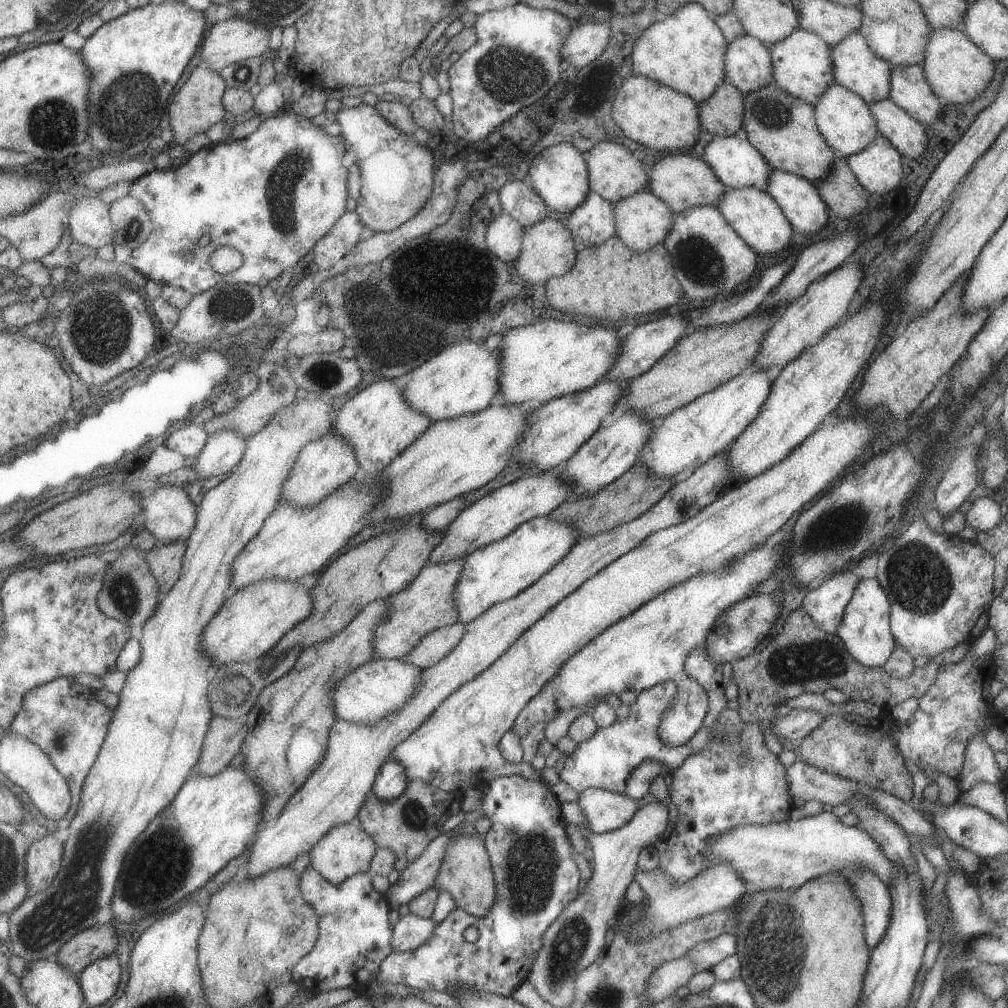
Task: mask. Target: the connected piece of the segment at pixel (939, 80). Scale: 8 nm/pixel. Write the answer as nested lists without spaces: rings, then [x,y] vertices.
[[[939,28],[931,30],[927,44],[923,48],[921,70],[931,92],[943,103],[955,106],[974,100],[993,78],[991,61],[963,32],[958,29]]]

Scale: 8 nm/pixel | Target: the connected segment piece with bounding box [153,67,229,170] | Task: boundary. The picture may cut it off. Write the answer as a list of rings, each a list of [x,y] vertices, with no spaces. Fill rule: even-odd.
[[[195,67],[186,83],[180,88],[172,99],[167,117],[171,127],[173,142],[165,146],[160,154],[153,158],[157,170],[168,169],[171,159],[168,157],[169,149],[174,145],[183,145],[199,133],[205,134],[211,126],[218,122],[224,123],[225,106],[224,96],[228,90],[227,82],[219,71]]]

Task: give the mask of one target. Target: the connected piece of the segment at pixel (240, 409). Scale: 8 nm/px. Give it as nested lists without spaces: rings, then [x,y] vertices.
[[[261,364],[259,372],[256,372],[256,374],[259,376],[260,384],[253,394],[243,398],[233,410],[229,410],[229,412],[224,414],[215,414],[203,424],[209,435],[217,434],[221,430],[235,430],[239,436],[248,439],[257,434],[257,432],[261,432],[263,428],[266,428],[279,410],[291,406],[298,400],[297,382],[291,376],[287,364],[284,366],[279,366],[279,364]]]

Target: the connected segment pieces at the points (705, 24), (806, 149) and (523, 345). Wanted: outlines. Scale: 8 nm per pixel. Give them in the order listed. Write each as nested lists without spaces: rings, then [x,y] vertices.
[[[698,3],[683,4],[663,22],[652,23],[635,38],[631,48],[633,73],[667,86],[699,105],[726,81],[723,54],[727,44],[713,18]]]
[[[771,79],[766,86],[754,92],[743,93],[743,121],[741,134],[745,136],[747,142],[759,152],[760,156],[771,166],[771,169],[781,170],[795,174],[800,178],[815,184],[825,180],[829,172],[833,169],[833,158],[835,153],[827,147],[821,134],[817,131],[813,118],[813,107],[799,98],[789,95],[780,90]]]
[[[543,320],[525,327],[517,327],[505,333],[501,344],[501,376],[500,394],[504,404],[515,406],[545,405],[551,400],[582,392],[598,383],[609,372],[609,368],[615,366],[615,360],[619,360],[619,350],[624,346],[624,338],[617,336],[617,330],[605,329],[602,326],[592,324],[585,326],[579,322],[567,320]]]

